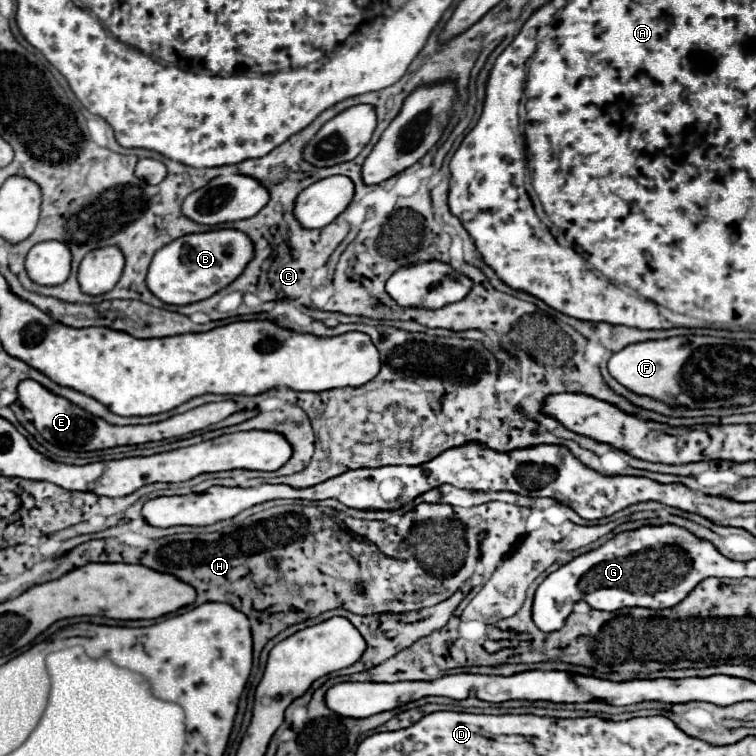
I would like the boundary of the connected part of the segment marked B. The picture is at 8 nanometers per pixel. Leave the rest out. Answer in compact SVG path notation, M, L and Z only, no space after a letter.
M221 228L201 234L187 234L163 246L151 260L147 288L165 304L193 304L229 286L253 260L255 246L241 230Z

